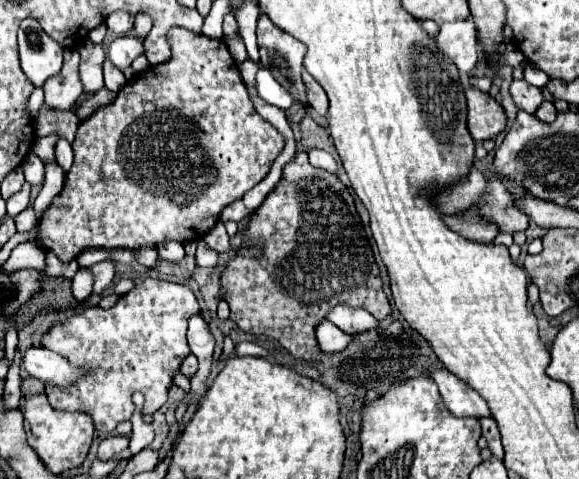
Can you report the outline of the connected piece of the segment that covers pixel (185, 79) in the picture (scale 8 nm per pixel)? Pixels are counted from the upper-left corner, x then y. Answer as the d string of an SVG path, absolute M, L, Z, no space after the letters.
M172 28L168 32L168 42L172 46L172 58L168 62L158 64L154 68L148 68L138 78L130 80L130 84L126 84L118 92L118 96L116 96L116 100L112 104L98 108L92 116L82 120L80 126L78 126L76 138L72 142L74 164L72 164L72 168L66 174L64 188L52 200L52 204L46 208L42 218L38 220L40 244L46 250L54 252L66 264L76 260L76 256L82 254L86 248L106 248L106 250L128 248L128 250L138 250L142 246L158 246L164 240L190 242L190 240L202 238L216 224L216 220L218 220L218 216L220 216L224 206L228 206L234 200L242 198L244 192L248 192L260 180L264 180L264 176L270 172L272 162L276 160L276 156L284 148L284 136L254 110L254 106L250 102L250 96L246 92L246 86L244 86L244 82L240 78L240 72L238 72L238 68L234 68L236 62L230 56L228 46L222 40L212 40L208 36L194 34L194 32L186 30L186 28Z

